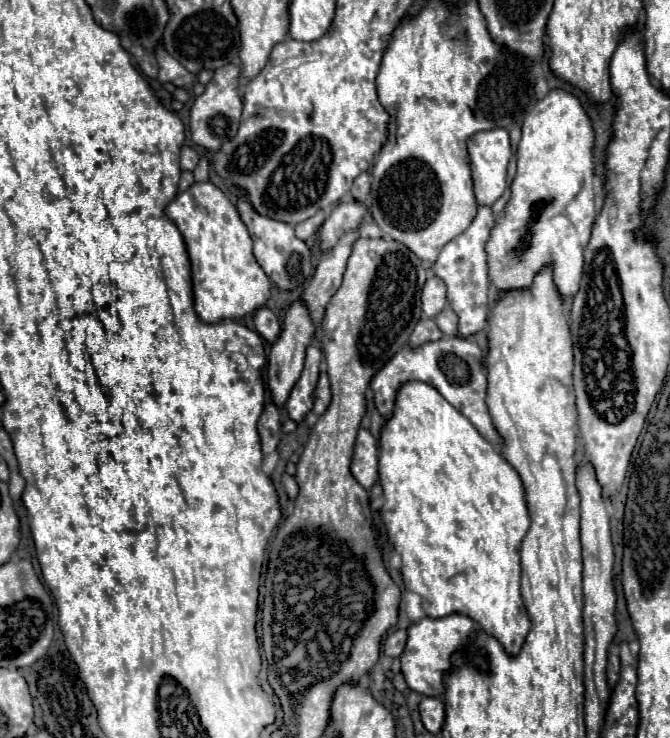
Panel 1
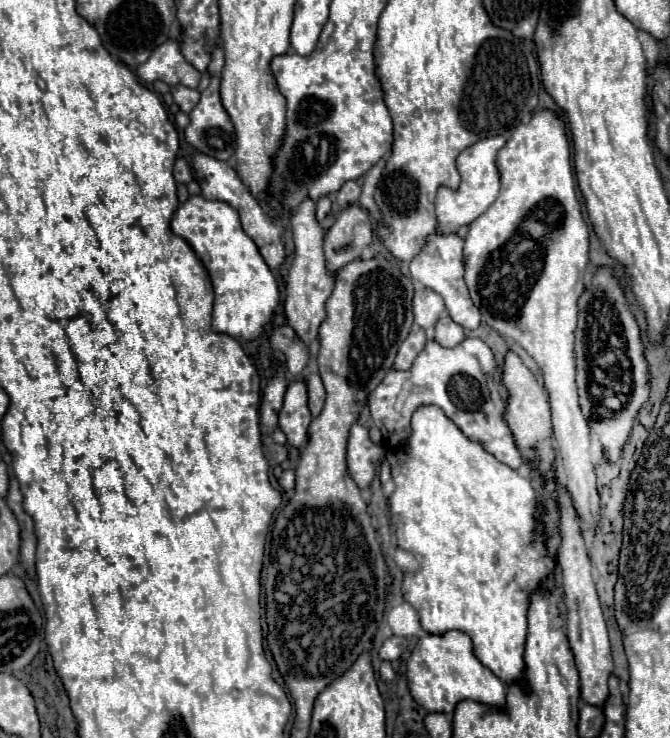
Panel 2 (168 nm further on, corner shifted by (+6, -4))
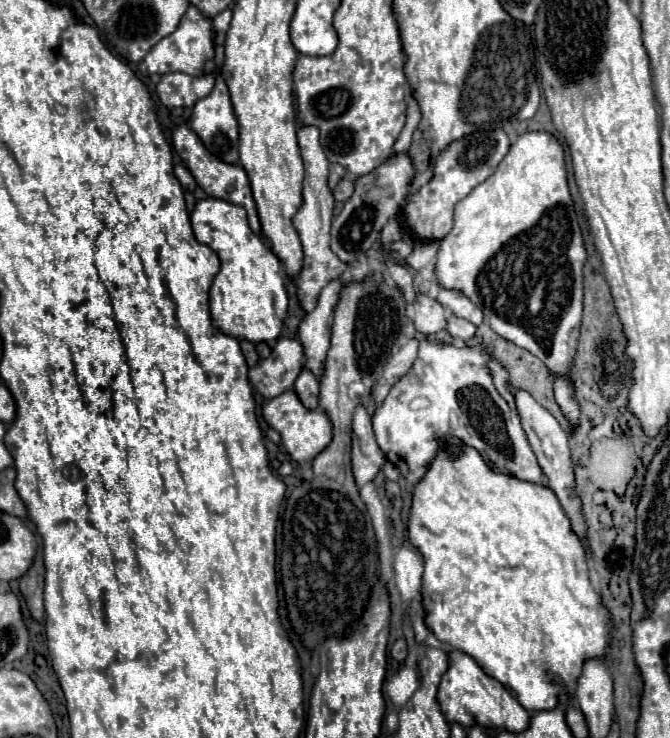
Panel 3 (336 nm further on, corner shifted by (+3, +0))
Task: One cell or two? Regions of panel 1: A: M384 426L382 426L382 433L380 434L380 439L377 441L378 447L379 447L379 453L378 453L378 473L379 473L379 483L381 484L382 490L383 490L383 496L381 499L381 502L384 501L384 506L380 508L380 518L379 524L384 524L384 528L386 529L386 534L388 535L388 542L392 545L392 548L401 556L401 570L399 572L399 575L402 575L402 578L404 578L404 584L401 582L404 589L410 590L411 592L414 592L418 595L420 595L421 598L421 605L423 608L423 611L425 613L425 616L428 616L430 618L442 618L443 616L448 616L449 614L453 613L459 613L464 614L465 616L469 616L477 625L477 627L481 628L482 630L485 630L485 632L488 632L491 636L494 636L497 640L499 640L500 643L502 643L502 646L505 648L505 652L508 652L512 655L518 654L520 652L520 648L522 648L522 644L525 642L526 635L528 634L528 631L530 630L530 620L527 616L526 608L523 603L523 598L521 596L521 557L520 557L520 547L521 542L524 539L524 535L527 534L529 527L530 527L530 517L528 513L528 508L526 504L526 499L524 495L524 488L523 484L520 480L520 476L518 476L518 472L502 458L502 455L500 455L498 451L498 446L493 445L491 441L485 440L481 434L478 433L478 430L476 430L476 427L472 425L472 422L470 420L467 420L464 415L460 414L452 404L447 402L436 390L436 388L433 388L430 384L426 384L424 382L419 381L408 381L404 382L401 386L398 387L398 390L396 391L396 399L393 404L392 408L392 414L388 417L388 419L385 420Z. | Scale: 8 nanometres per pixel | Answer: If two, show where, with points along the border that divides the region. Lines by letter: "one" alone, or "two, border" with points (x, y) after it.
A: one

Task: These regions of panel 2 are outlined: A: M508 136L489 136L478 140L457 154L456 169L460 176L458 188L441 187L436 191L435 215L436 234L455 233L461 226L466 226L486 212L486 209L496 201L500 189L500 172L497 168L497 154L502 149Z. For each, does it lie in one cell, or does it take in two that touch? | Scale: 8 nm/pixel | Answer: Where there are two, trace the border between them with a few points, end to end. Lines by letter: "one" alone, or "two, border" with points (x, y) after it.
A: one

